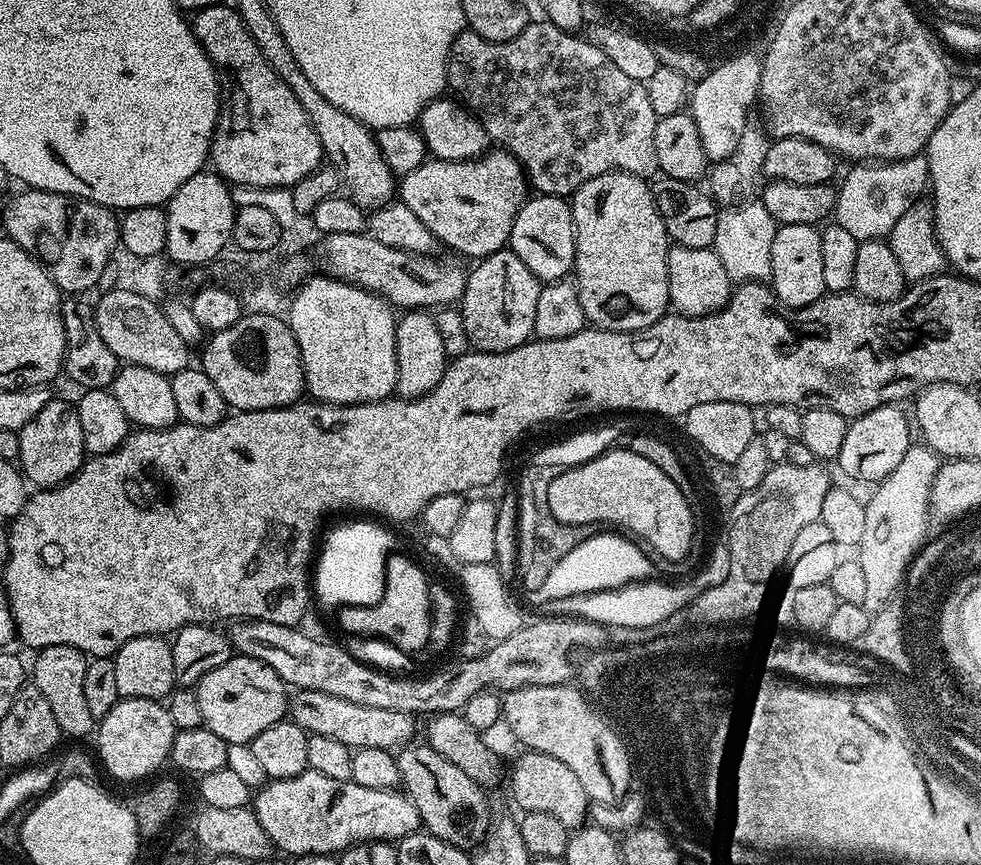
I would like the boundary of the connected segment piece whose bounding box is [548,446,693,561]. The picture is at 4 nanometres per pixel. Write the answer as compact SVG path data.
M623 446L604 452L580 467L565 468L550 482L548 501L550 514L558 522L589 526L613 524L613 529L631 534L653 553L656 551L668 560L689 559L693 521L684 492L654 462L646 462L646 458Z

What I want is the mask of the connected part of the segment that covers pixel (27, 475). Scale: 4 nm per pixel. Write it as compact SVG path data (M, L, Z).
M49 399L42 410L20 431L20 458L18 467L29 485L37 489L54 488L70 479L84 464L86 453L82 442L82 426L71 403Z

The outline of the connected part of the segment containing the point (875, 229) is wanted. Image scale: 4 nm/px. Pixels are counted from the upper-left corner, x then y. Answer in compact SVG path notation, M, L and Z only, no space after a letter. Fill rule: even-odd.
M924 154L908 160L860 162L849 168L852 169L845 174L844 181L838 184L834 220L858 241L887 237L898 218L925 195L930 184L928 157Z

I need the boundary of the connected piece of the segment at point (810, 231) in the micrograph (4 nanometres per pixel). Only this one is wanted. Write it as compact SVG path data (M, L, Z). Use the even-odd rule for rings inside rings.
M782 224L774 234L774 247L770 249L770 287L777 300L786 308L805 308L826 295L826 281L822 270L822 238L820 232L810 224Z

